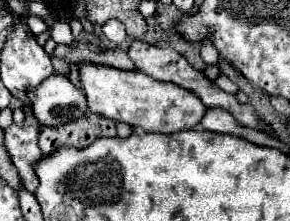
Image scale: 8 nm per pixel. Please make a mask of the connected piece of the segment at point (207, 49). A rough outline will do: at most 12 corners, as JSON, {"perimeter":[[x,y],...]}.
{"perimeter":[[204,39],[201,57],[207,65],[218,64],[219,53]]}

